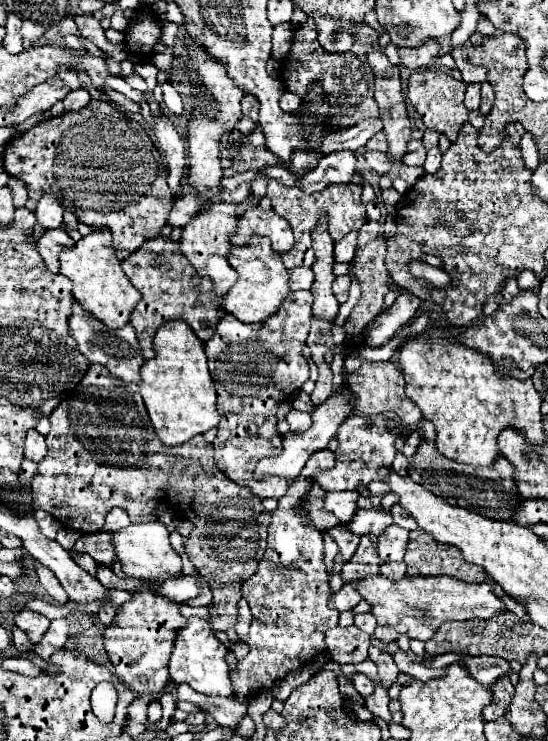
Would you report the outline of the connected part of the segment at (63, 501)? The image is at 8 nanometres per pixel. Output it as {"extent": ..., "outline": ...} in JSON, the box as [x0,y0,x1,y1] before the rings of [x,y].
{"extent":[31,363,271,627],"outline":[[[91,363],[85,377],[81,379],[81,385],[77,385],[77,389],[73,391],[73,395],[69,395],[65,401],[61,401],[61,405],[57,405],[57,409],[53,409],[53,413],[49,415],[51,419],[51,431],[47,435],[47,447],[49,447],[49,453],[47,457],[37,465],[37,475],[31,483],[31,495],[33,495],[33,509],[43,509],[43,511],[49,511],[53,517],[57,517],[57,521],[61,521],[63,527],[69,527],[69,529],[75,529],[75,531],[83,531],[83,533],[89,533],[89,531],[99,531],[101,529],[101,523],[105,523],[105,515],[113,509],[113,507],[121,507],[129,513],[131,521],[151,521],[155,519],[155,497],[159,495],[165,495],[165,499],[171,499],[175,507],[181,507],[183,511],[183,517],[191,519],[193,523],[197,523],[195,519],[199,519],[199,525],[195,525],[195,531],[191,533],[191,537],[197,537],[197,563],[193,563],[197,567],[197,571],[209,579],[211,583],[211,591],[213,591],[213,605],[209,607],[211,611],[211,617],[221,617],[223,623],[221,627],[231,627],[235,625],[237,621],[237,601],[241,599],[241,585],[247,577],[251,577],[255,571],[257,571],[257,565],[265,553],[265,547],[267,547],[267,529],[269,529],[269,521],[271,521],[271,515],[263,509],[261,505],[261,499],[257,495],[251,493],[251,489],[245,489],[233,481],[229,481],[225,477],[225,473],[221,473],[217,467],[215,467],[215,461],[213,461],[213,445],[207,443],[203,439],[203,435],[197,435],[193,437],[191,441],[185,441],[185,445],[173,445],[173,447],[167,447],[167,445],[161,445],[159,437],[153,433],[153,425],[149,421],[149,415],[147,415],[147,409],[145,409],[145,403],[139,395],[139,385],[131,385],[131,383],[125,383],[121,379],[115,379],[103,365],[97,365],[97,363]]]}

